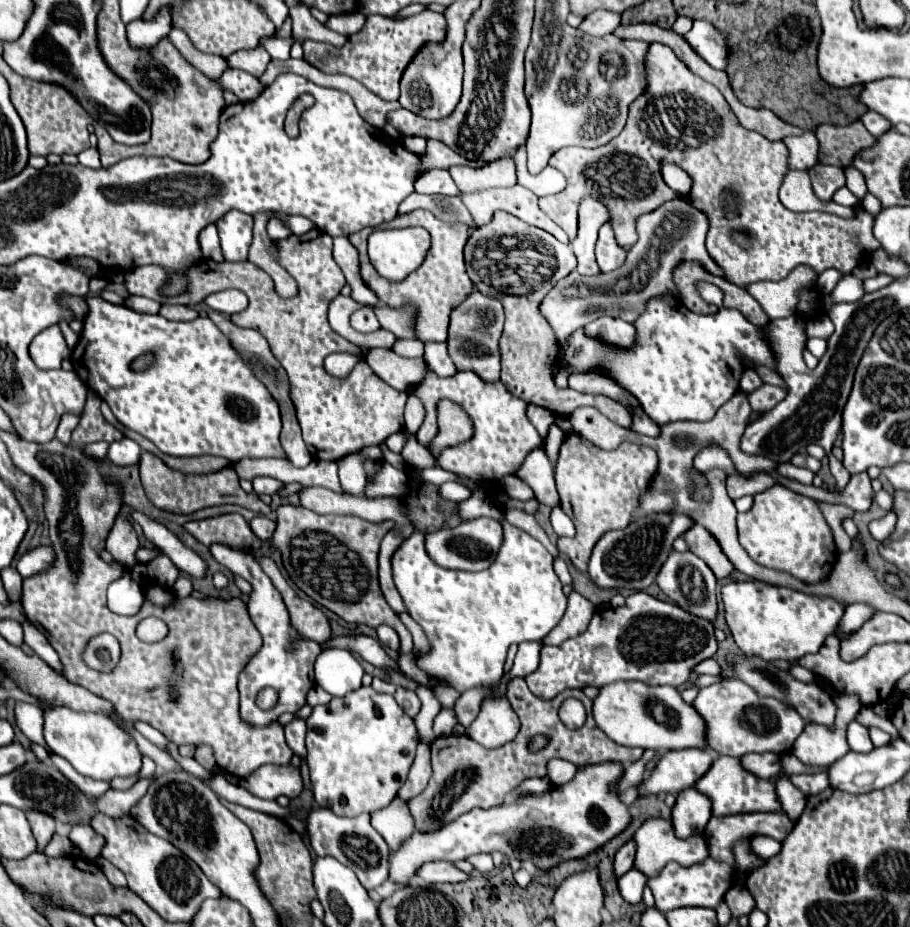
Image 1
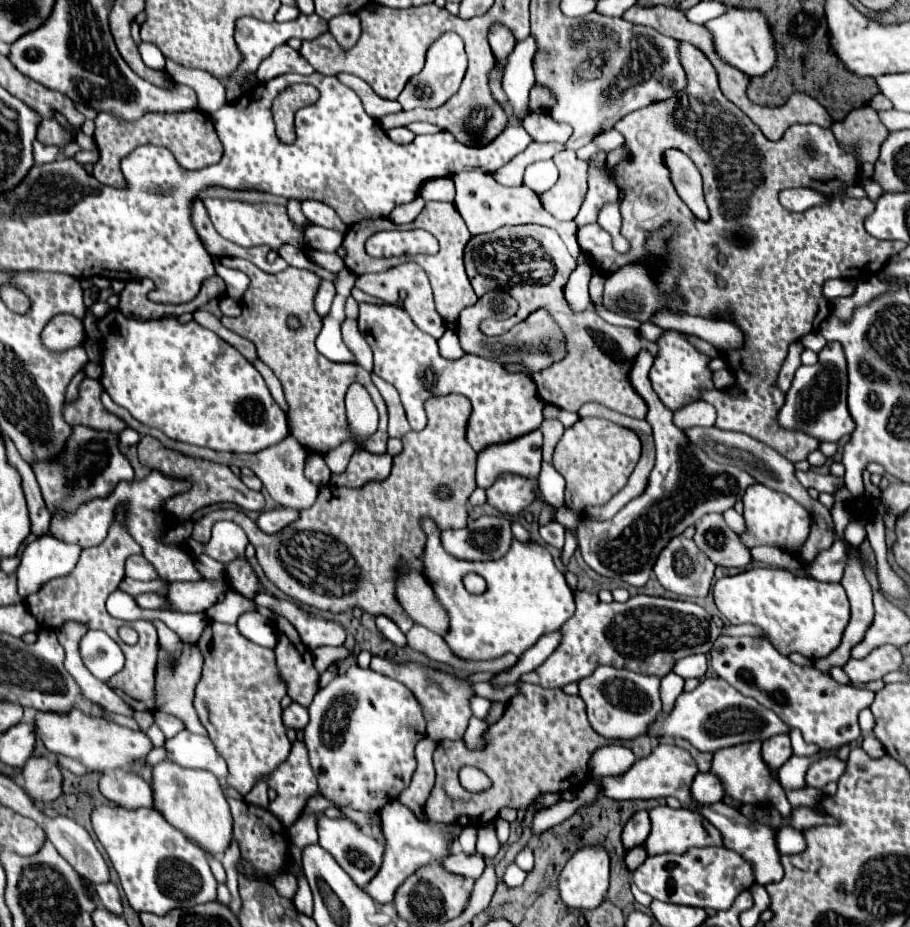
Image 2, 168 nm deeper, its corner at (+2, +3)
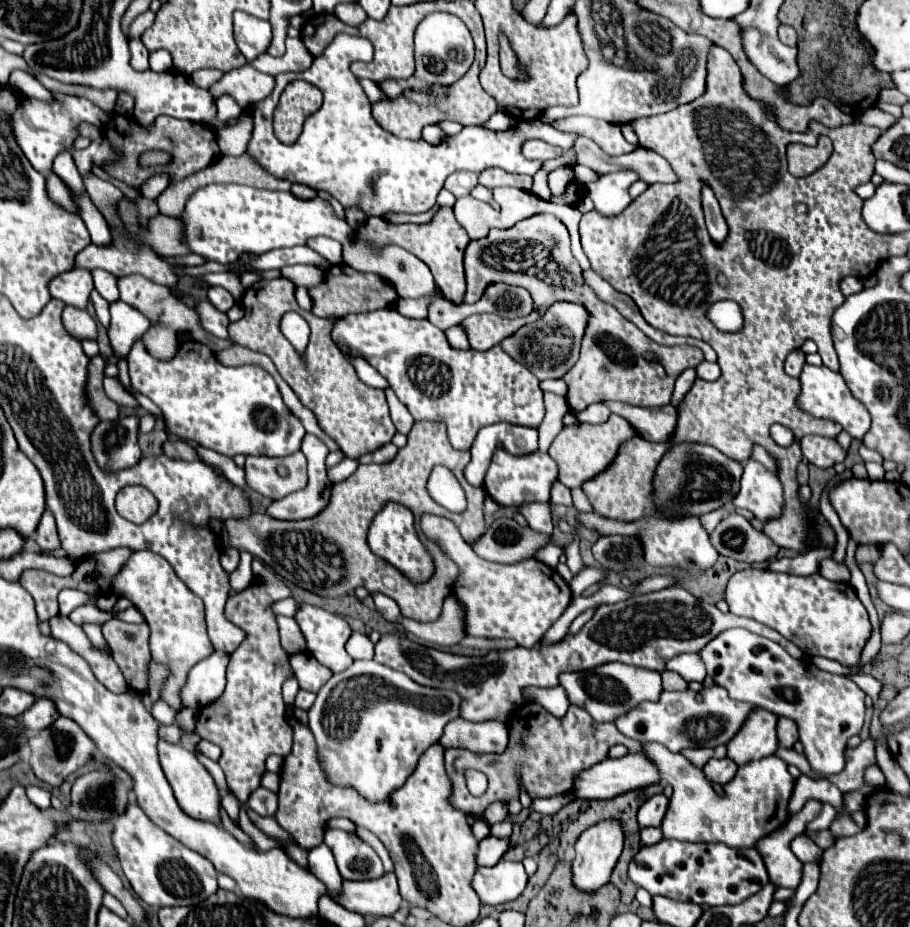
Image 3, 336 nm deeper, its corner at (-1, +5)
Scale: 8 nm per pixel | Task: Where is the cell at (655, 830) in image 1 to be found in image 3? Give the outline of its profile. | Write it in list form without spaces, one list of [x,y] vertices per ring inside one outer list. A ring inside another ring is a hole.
[[[647,743],[643,753],[655,759],[661,779],[673,787],[673,797],[661,823],[663,839],[689,843],[721,841],[731,847],[755,847],[761,837],[779,829],[789,819],[787,803],[793,793],[795,779],[789,775],[787,763],[777,755],[743,765],[727,787],[723,787],[725,795],[719,797],[713,787],[707,785],[703,771],[693,767],[681,753],[667,751],[667,747],[659,747],[657,743]]]

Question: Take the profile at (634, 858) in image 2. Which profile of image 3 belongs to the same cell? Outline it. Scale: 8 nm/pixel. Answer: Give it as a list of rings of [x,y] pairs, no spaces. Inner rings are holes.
[[[651,827],[651,829],[641,829],[641,845],[647,847],[647,845],[655,845],[659,843],[663,837],[661,837],[661,831],[659,827]]]

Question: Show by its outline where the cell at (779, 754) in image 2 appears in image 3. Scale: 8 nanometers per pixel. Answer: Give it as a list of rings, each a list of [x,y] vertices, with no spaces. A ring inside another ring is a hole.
[[[783,717],[777,719],[777,739],[779,739],[779,745],[785,749],[791,749],[799,741],[797,727],[795,723],[791,723],[791,719],[783,719]]]

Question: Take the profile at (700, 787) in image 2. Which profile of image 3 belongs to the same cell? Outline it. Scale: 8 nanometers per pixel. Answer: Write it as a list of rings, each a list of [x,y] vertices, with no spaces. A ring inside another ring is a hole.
[[[711,759],[705,767],[703,767],[703,773],[707,777],[709,783],[715,783],[715,785],[727,785],[735,773],[737,773],[737,765],[731,763],[731,759]]]

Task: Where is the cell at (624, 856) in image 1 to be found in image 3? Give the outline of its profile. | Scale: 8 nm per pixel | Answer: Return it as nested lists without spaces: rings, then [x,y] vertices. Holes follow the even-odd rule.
[[[659,793],[659,795],[653,795],[651,799],[647,799],[643,803],[643,807],[639,807],[639,813],[637,813],[637,823],[641,829],[645,827],[659,827],[661,821],[663,821],[663,815],[667,811],[667,805],[669,805],[669,799]]]

